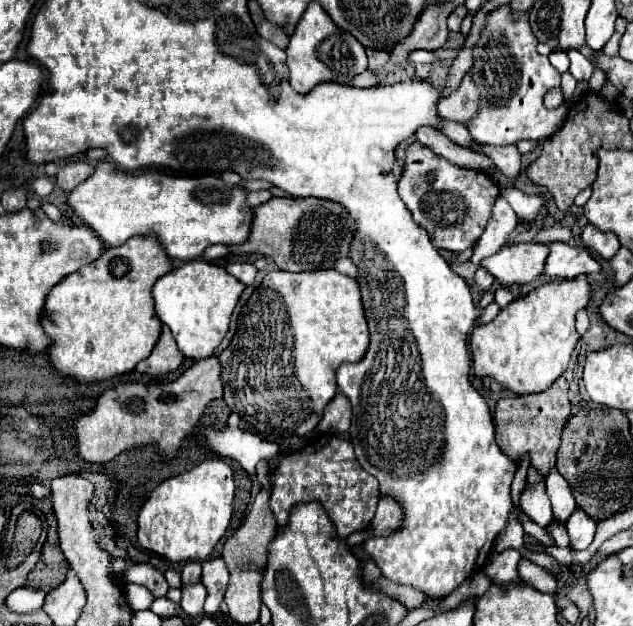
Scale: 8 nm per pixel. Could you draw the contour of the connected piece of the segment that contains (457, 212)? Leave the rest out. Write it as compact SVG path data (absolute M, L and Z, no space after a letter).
M413 142L407 148L399 196L413 214L413 220L427 230L437 250L463 252L481 238L485 224L491 218L495 198L499 196L499 188L485 172L451 164L447 158L433 154L427 146Z

